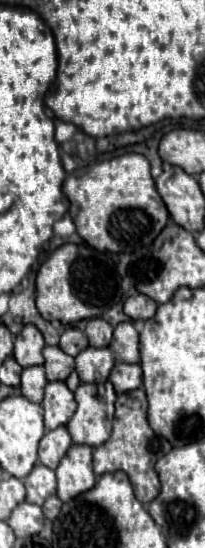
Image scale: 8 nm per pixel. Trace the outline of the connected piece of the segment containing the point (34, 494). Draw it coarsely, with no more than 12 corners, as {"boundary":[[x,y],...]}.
{"boundary":[[36,464],[24,478],[26,500],[44,504],[56,492],[54,470]]}

